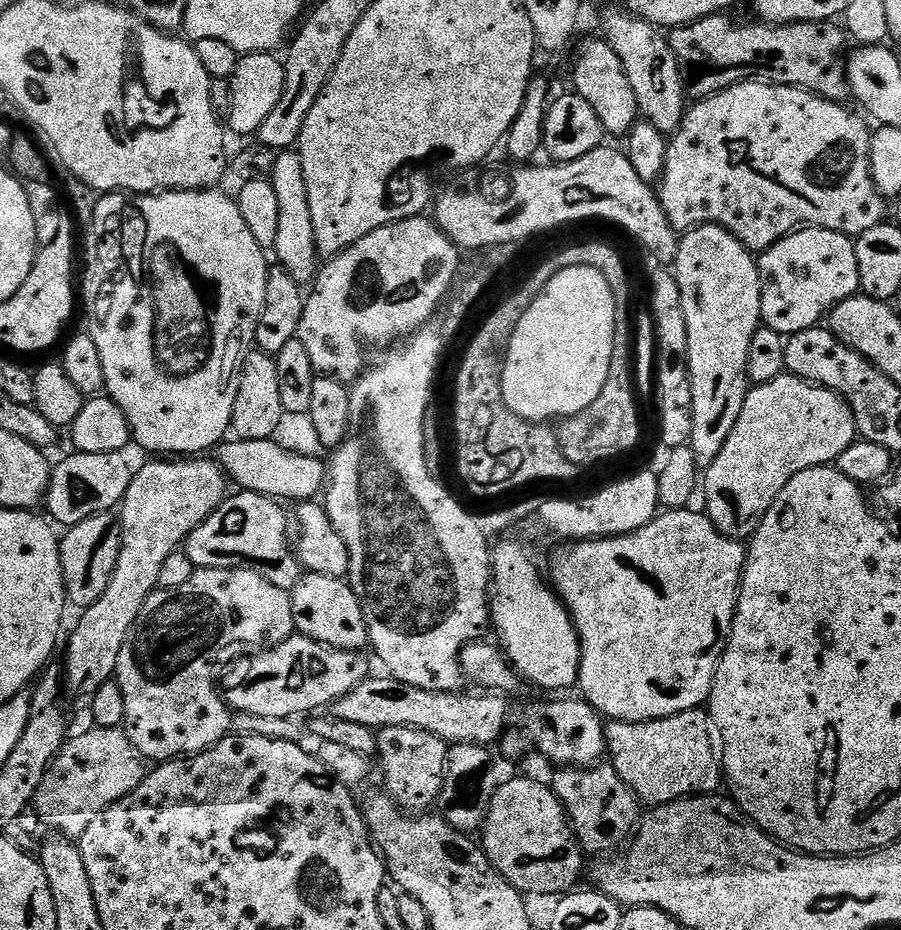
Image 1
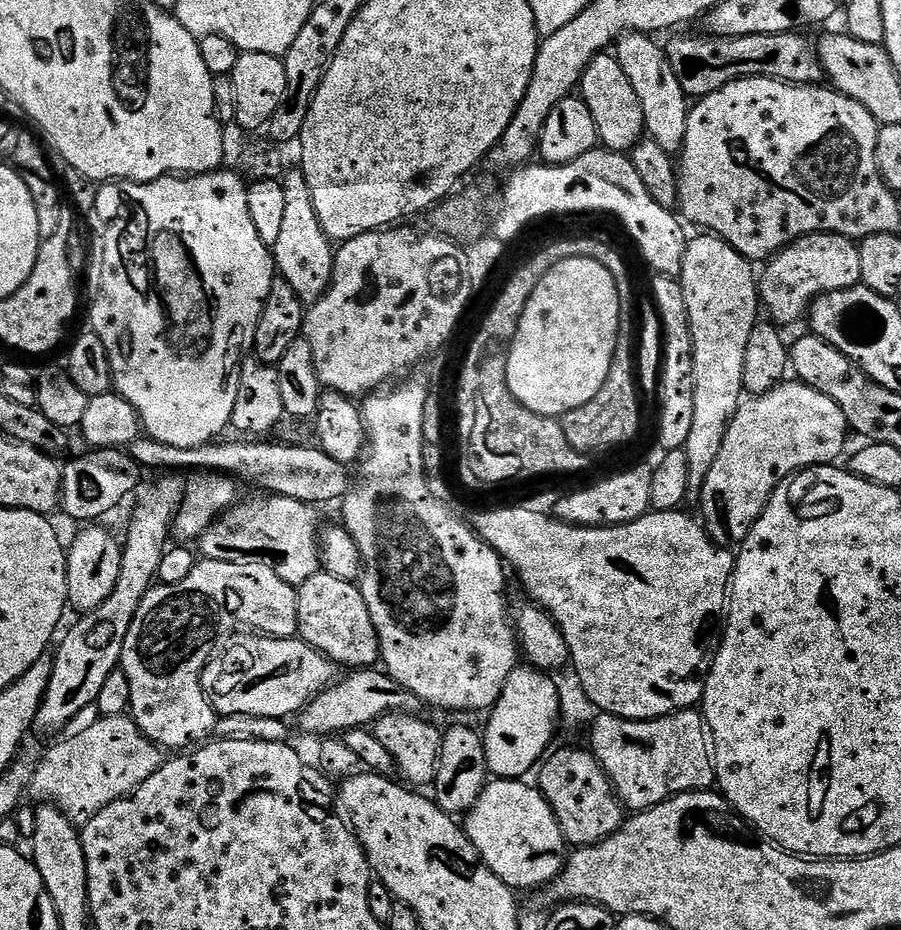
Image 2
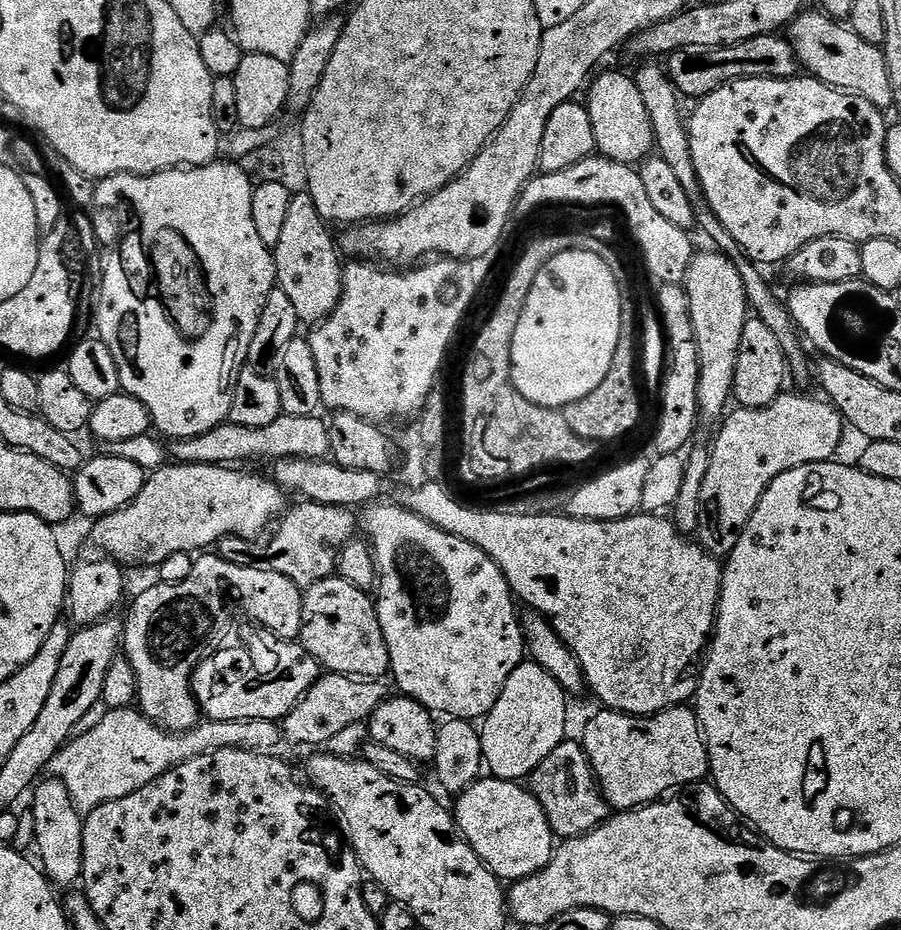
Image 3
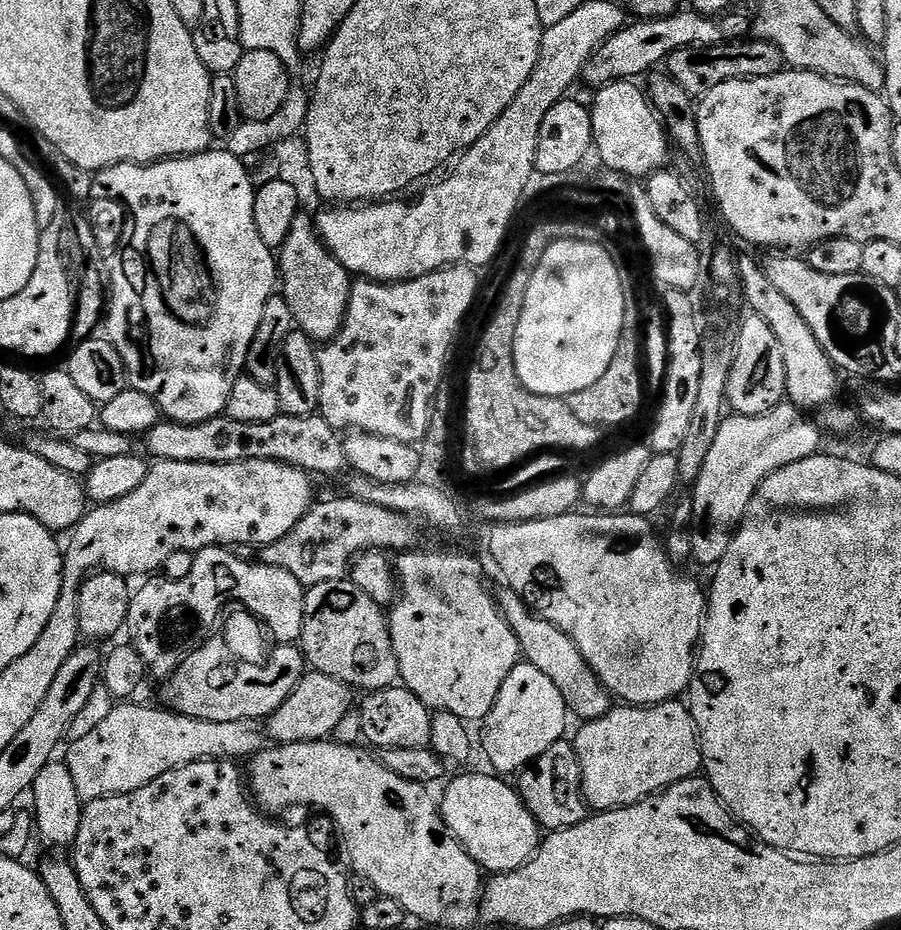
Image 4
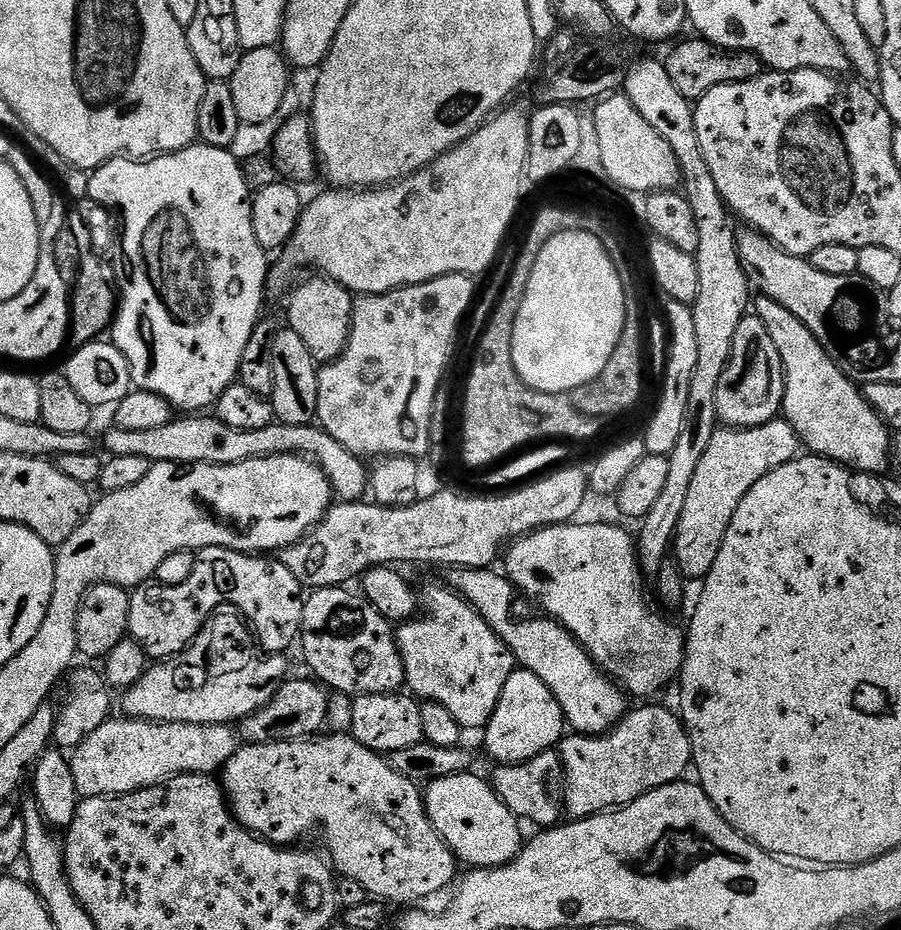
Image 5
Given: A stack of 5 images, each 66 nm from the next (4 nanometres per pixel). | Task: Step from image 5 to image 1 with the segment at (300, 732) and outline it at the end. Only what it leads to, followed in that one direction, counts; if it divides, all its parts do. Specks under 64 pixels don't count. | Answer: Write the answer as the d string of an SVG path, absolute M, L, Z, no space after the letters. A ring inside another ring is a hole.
M387 674L373 675L363 680L358 687L337 700L334 705L334 715L342 722L359 722L362 726L373 730L382 728L417 728L423 732L434 734L439 740L449 745L460 743L472 743L492 746L496 740L499 741L505 735L508 724L508 704L503 695L500 694L476 694L480 696L464 696L460 692L431 692L430 690L418 690L418 686L406 686L402 682L393 680Z

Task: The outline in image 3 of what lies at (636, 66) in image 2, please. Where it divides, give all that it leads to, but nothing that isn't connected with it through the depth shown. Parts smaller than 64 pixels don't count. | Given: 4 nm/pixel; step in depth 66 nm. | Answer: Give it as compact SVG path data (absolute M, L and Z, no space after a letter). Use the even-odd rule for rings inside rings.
M661 65L660 67L642 67L637 73L635 72L634 79L639 93L642 94L643 105L646 106L647 113L650 114L651 126L654 130L656 140L655 149L663 161L669 163L670 167L673 168L673 173L677 176L677 181L681 183L681 187L684 187L686 198L689 199L690 206L693 207L695 229L699 229L713 243L711 245L717 251L723 253L730 262L734 262L734 266L742 278L742 286L746 292L749 309L755 313L758 319L766 322L766 326L770 326L770 330L774 330L774 334L780 339L780 345L787 359L791 375L793 377L796 375L800 380L806 379L807 376L809 379L810 360L808 364L803 350L796 345L797 333L792 329L792 317L788 314L785 301L781 297L780 300L776 297L775 290L768 285L767 278L760 273L763 271L740 249L738 242L734 241L730 232L726 230L722 222L718 220L718 216L710 209L710 204L706 200L704 191L701 188L697 171L694 170L693 156L690 154L689 148L687 125L684 117L682 118L678 104L680 102L679 93L676 91L676 88L673 86L665 69Z

